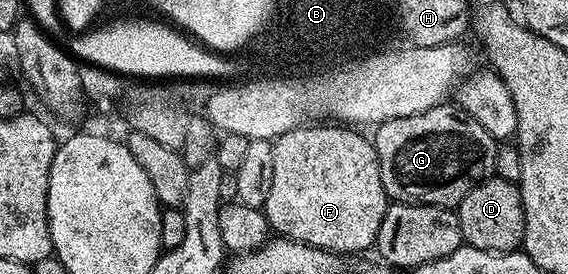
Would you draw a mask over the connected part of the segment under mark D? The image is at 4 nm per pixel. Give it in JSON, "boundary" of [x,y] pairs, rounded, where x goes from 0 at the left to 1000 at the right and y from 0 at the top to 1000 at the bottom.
{"boundary":[[[877,646],[842,668],[805,745],[805,781],[820,898],[849,916],[903,916],[921,883],[924,763],[912,668],[898,668]]]}

